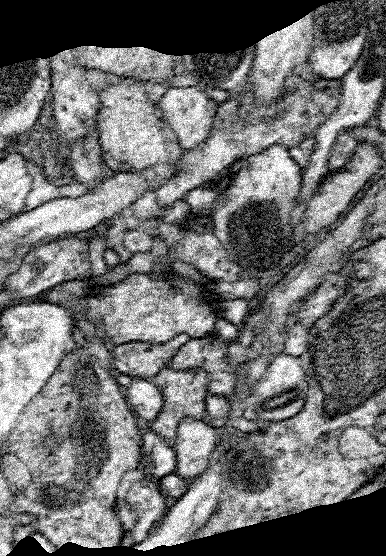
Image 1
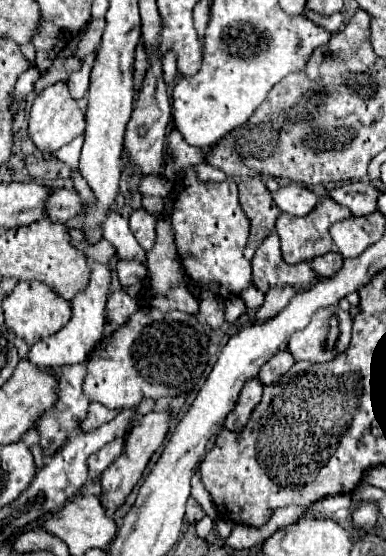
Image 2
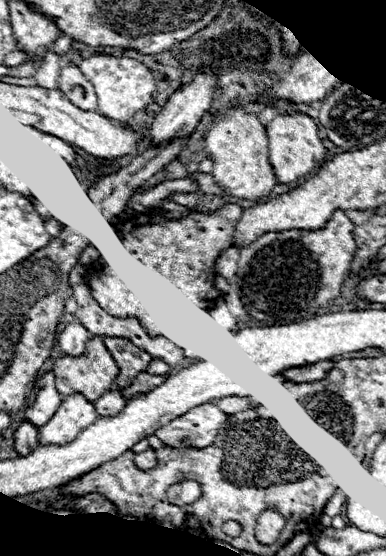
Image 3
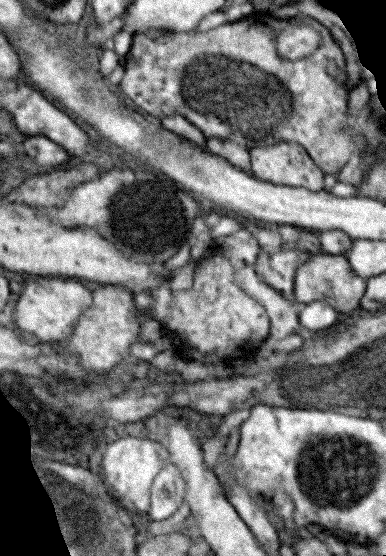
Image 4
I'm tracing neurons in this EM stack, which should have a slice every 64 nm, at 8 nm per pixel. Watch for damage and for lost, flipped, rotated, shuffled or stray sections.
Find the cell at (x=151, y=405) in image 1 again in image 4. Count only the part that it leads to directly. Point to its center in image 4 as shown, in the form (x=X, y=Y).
(x=316, y=316)

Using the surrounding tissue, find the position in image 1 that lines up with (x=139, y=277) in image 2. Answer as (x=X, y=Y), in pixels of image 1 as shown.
(x=179, y=227)

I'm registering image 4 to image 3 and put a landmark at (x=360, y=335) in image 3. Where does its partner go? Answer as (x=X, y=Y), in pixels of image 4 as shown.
(x=125, y=122)

